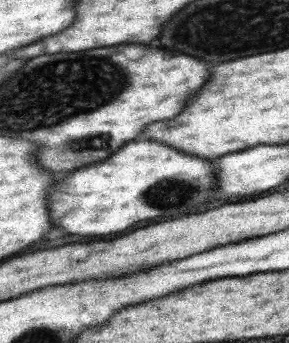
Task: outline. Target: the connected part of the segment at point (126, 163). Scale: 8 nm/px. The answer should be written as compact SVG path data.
M138 137L97 163L64 177L48 195L54 227L72 235L120 233L140 221L168 221L194 214L194 207L208 203L215 195L212 163L162 142Z

